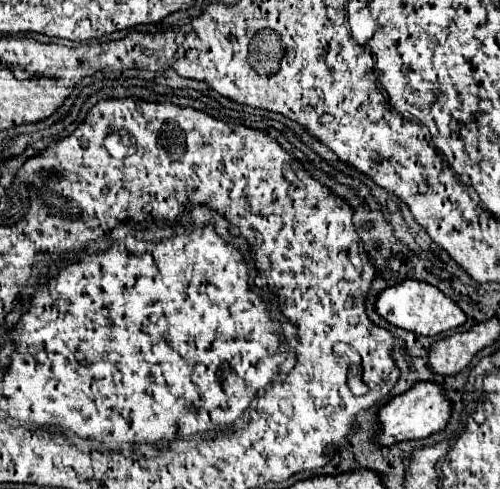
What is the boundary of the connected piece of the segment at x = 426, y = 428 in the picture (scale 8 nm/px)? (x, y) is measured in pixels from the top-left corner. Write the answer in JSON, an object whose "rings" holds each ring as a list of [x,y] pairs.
{"rings":[[[417,382],[407,390],[407,394],[399,394],[391,398],[381,410],[379,410],[379,422],[383,430],[375,438],[375,442],[383,446],[391,446],[403,440],[415,440],[415,438],[427,438],[431,434],[441,432],[453,414],[453,402],[447,396],[447,390],[437,382]]]}

